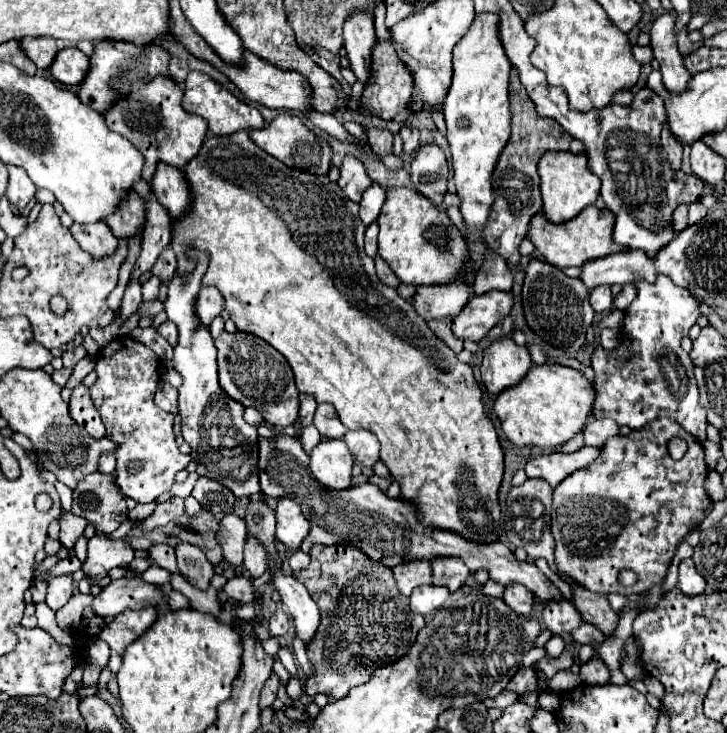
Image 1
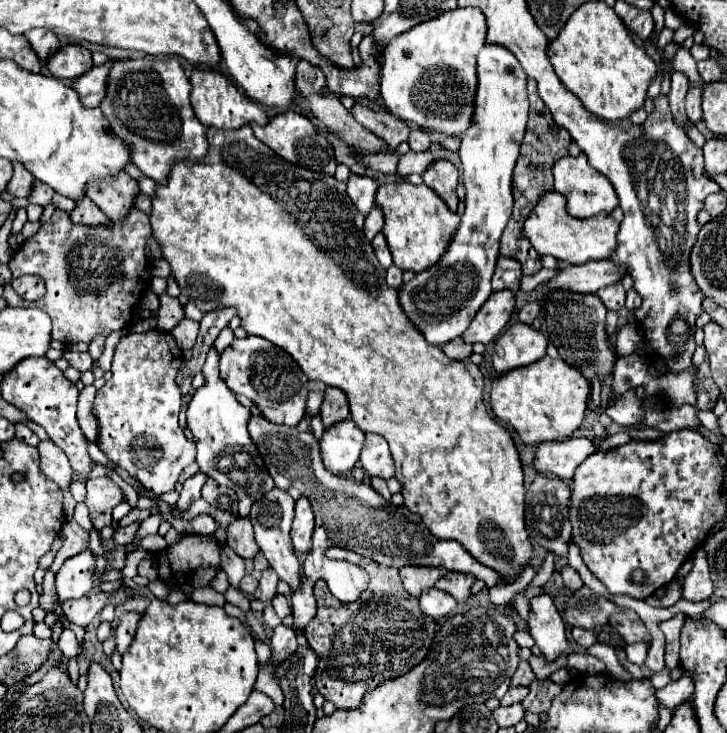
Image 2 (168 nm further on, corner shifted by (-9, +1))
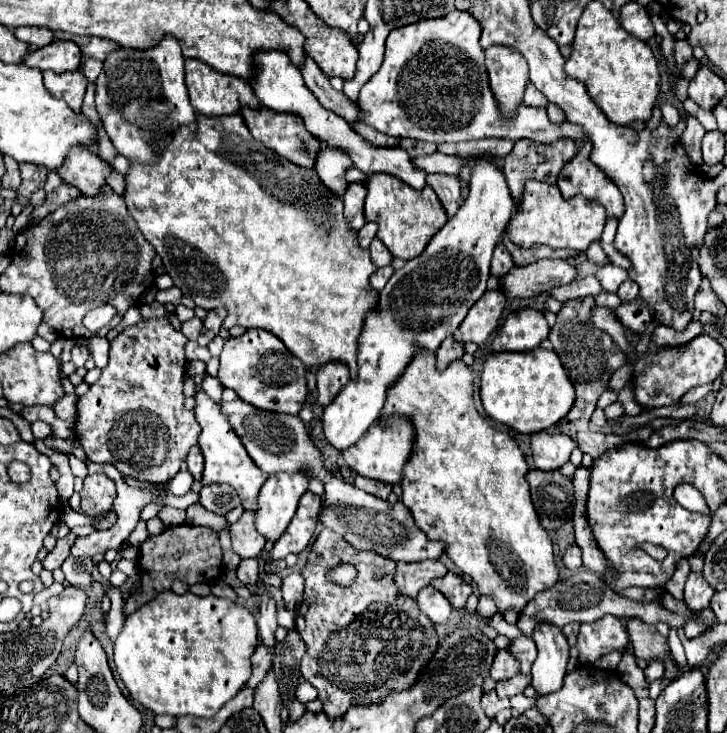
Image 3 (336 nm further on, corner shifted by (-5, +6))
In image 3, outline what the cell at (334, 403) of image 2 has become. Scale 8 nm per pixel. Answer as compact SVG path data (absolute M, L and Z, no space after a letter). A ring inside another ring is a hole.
M325 364L317 372L317 402L325 408L349 382L349 370L341 364Z

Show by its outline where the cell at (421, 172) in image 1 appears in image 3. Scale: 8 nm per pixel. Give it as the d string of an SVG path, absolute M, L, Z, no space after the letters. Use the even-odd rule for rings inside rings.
M427 174L427 184L435 190L447 214L453 216L461 204L459 178L455 174Z

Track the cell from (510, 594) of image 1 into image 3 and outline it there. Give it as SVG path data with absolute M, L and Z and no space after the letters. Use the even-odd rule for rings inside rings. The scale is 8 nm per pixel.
M541 622L535 626L533 640L537 644L539 656L533 664L531 684L535 686L537 694L555 692L563 684L563 672L569 660L567 638L555 624Z

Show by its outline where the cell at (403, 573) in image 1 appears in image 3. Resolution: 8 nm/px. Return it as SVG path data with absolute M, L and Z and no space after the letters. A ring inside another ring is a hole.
M439 560L427 562L397 562L395 584L401 594L415 598L421 588L425 588L433 578L445 576L447 568Z

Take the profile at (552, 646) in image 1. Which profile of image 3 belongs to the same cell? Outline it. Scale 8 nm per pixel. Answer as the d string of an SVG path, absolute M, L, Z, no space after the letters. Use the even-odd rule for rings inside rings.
M497 612L490 620L489 625L493 627L499 635L505 635L510 639L517 638L517 636L521 633L516 625L512 625L507 623L502 614Z

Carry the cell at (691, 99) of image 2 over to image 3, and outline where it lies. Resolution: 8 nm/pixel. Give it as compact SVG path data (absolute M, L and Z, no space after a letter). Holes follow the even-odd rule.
M687 114L687 128L681 136L681 142L683 142L683 148L689 156L689 160L693 160L695 166L703 164L703 160L701 160L701 138L703 136L705 136L705 128L701 126L701 122L695 116Z

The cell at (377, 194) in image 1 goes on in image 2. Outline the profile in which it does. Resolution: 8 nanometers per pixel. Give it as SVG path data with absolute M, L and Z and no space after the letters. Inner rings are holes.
M373 207L365 219L365 237L373 241L373 237L383 229L383 213L379 207Z

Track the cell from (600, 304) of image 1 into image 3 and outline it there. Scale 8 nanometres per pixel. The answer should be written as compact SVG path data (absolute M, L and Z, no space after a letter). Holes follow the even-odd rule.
M605 264L597 270L597 280L603 286L603 292L617 292L619 286L627 280L627 270L619 268L615 264Z

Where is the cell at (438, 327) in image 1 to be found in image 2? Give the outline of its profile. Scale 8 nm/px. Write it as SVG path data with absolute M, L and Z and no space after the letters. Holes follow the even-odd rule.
M461 337L449 341L447 345L441 347L443 353L449 357L449 359L455 359L455 361L461 361L461 359L467 359L473 351L471 351L471 345L465 345L465 341Z

